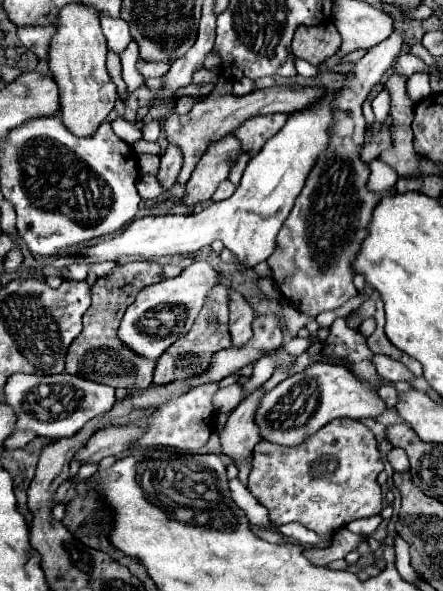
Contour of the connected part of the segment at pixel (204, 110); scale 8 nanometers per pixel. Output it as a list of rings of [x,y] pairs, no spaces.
[[[273,86],[273,88],[261,88],[261,90],[253,90],[245,96],[235,96],[235,94],[219,94],[217,90],[213,90],[209,96],[205,96],[203,100],[199,100],[195,104],[195,110],[189,110],[187,114],[179,116],[179,114],[171,114],[165,118],[165,130],[167,130],[167,140],[177,144],[183,152],[183,168],[179,172],[177,182],[185,184],[191,176],[191,172],[195,170],[199,158],[203,156],[205,148],[209,146],[209,142],[215,142],[219,138],[223,138],[225,134],[233,132],[237,126],[241,126],[245,120],[253,118],[253,116],[263,116],[263,114],[275,114],[275,112],[293,112],[293,110],[301,110],[309,104],[313,104],[317,98],[323,96],[321,88],[311,88],[311,86]]]

